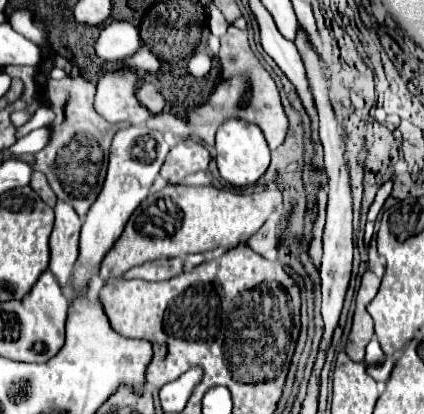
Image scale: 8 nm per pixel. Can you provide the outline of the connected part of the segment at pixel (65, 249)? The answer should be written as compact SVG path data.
M58 200L54 212L56 212L56 222L50 236L48 270L54 274L58 284L66 288L70 284L74 262L78 256L78 234L82 220L74 212L74 208L70 204L64 204L62 200Z

